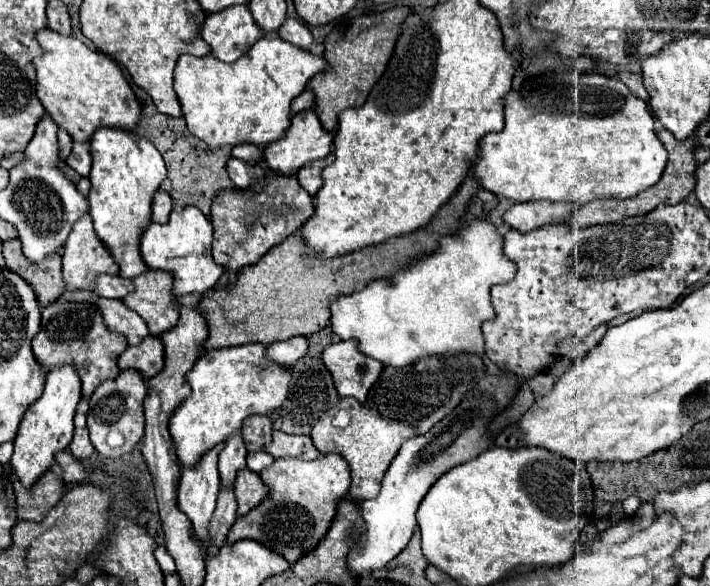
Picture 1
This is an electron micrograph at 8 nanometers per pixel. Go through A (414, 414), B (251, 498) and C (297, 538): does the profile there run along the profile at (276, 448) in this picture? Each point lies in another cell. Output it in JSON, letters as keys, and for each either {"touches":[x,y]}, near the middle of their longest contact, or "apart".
{"A":{"touches":[315,446]},"B":"apart","C":{"touches":[299,457]}}

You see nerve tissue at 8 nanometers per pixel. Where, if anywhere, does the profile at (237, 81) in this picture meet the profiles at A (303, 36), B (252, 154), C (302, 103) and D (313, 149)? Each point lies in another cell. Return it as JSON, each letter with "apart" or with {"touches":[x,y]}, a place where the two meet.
{"A":{"touches":[290,42]},"B":{"touches":[247,143]},"C":{"touches":[293,100]},"D":{"touches":[283,134]}}

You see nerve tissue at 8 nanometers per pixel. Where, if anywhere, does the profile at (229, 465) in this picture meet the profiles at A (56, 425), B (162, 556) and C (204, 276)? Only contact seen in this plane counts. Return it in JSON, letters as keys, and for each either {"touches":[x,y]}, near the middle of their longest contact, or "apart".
{"A":"apart","B":"apart","C":"apart"}

